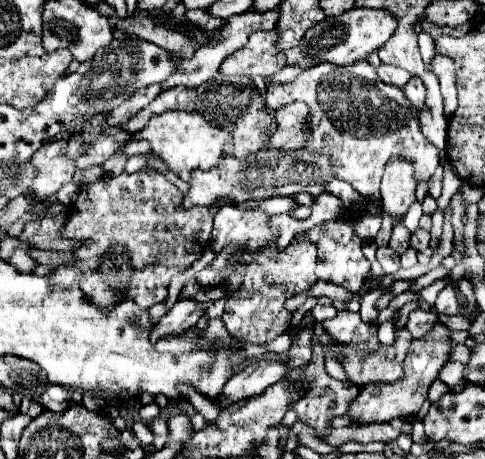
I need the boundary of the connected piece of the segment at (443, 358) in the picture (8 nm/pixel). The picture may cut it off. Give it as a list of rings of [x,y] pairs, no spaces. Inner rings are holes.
[[[413,340],[407,356],[403,360],[403,376],[391,384],[385,382],[369,382],[361,388],[361,392],[357,394],[357,398],[353,398],[349,402],[347,414],[351,416],[351,426],[369,426],[369,424],[389,424],[393,418],[401,418],[401,416],[409,416],[419,412],[421,404],[427,398],[427,390],[429,384],[437,378],[439,370],[443,368],[443,364],[447,362],[447,354],[451,350],[451,344],[435,344],[429,340]]]

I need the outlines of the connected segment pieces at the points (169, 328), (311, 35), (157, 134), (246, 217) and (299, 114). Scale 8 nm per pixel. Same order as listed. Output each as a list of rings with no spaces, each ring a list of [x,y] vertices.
[[[177,300],[175,306],[158,321],[152,329],[149,340],[156,342],[166,334],[183,334],[201,318],[201,302]]]
[[[353,8],[343,12],[341,16],[327,16],[323,22],[309,28],[303,36],[303,46],[307,50],[321,50],[321,62],[327,60],[337,66],[355,64],[355,60],[365,60],[371,52],[379,50],[383,42],[387,42],[395,30],[395,18],[385,10],[369,10],[369,8]]]
[[[163,112],[151,116],[147,126],[131,136],[129,142],[135,140],[147,140],[151,144],[151,150],[167,164],[167,168],[177,174],[181,180],[189,180],[189,172],[199,168],[207,170],[219,162],[223,156],[223,144],[229,140],[229,134],[217,126],[211,126],[201,114],[197,112]]]
[[[221,206],[213,218],[213,252],[219,254],[227,244],[237,244],[245,252],[257,252],[277,238],[277,230],[267,226],[269,216],[261,210],[241,210],[237,206]]]
[[[293,102],[275,110],[273,116],[275,116],[277,132],[271,134],[267,146],[277,150],[297,150],[305,138],[303,118],[307,116],[307,106],[303,102]]]

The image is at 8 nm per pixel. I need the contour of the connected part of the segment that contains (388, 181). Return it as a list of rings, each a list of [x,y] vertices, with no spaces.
[[[391,160],[381,180],[381,202],[385,214],[382,216],[381,228],[374,238],[378,247],[388,246],[393,229],[391,220],[407,212],[407,208],[415,202],[415,190],[415,164],[411,164],[411,160]]]

